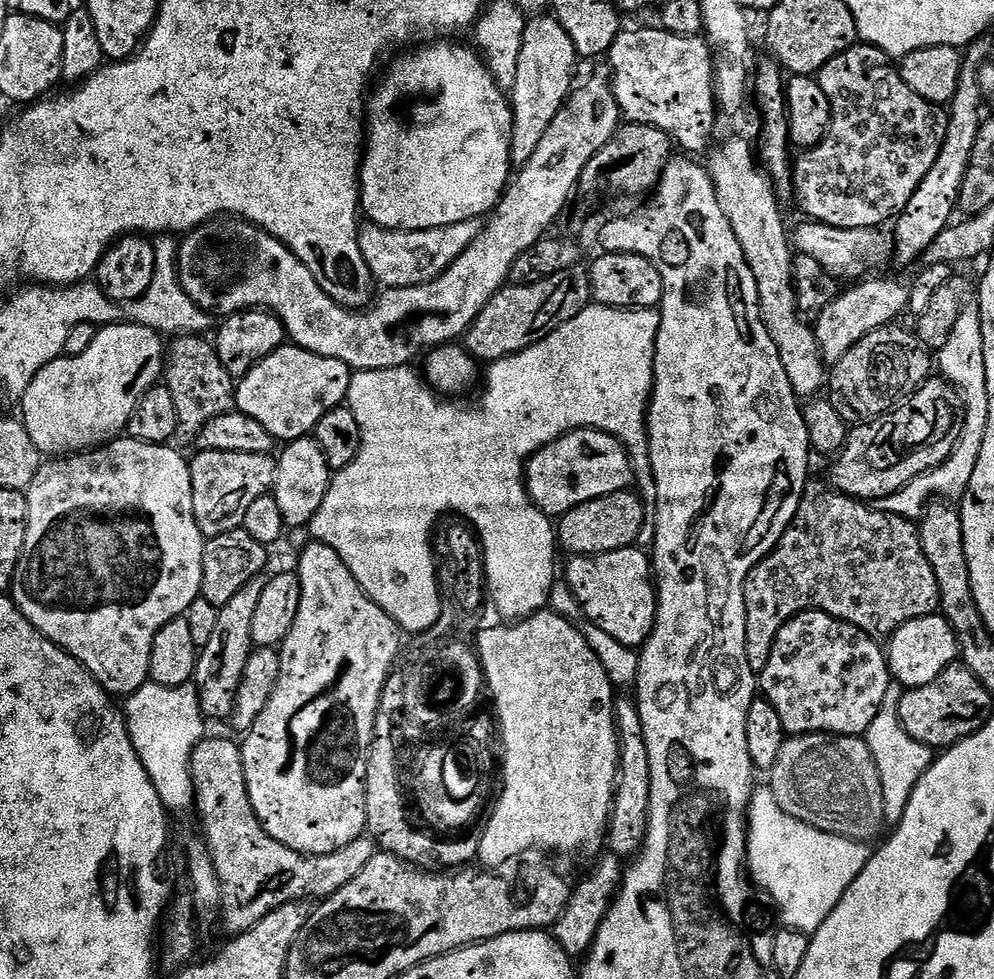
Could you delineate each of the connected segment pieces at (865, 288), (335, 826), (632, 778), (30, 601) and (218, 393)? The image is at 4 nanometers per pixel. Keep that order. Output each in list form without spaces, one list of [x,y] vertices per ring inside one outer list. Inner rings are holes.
[[[868,280],[856,282],[852,289],[841,291],[826,307],[815,317],[814,327],[816,337],[820,343],[820,353],[829,365],[838,363],[866,334],[879,328],[887,328],[900,315],[905,315],[908,306],[909,285],[899,284],[896,280]]]
[[[308,542],[300,552],[300,565],[294,568],[300,578],[302,586],[302,602],[298,606],[298,618],[294,618],[294,626],[290,626],[290,634],[286,634],[283,644],[279,645],[280,673],[278,686],[274,686],[274,694],[270,694],[270,702],[266,702],[266,710],[258,714],[258,722],[246,733],[242,740],[240,753],[242,766],[246,770],[246,790],[250,794],[250,806],[254,806],[254,814],[258,814],[258,822],[274,838],[274,842],[282,842],[290,850],[302,856],[329,856],[334,850],[342,850],[342,846],[350,846],[359,836],[365,835],[368,823],[366,822],[366,758],[374,738],[376,729],[376,715],[382,698],[382,690],[386,686],[388,677],[393,675],[398,661],[402,656],[400,627],[358,586],[354,574],[350,574],[350,566],[338,558],[338,550],[328,544]]]
[[[617,695],[616,727],[620,738],[620,775],[616,778],[616,802],[606,833],[606,848],[613,856],[632,858],[644,847],[651,808],[650,750],[646,750],[646,738],[642,734],[642,714],[631,695]]]
[[[117,438],[111,444],[101,444],[86,452],[77,452],[63,458],[52,458],[41,463],[26,489],[28,497],[28,529],[22,558],[10,585],[12,601],[20,613],[48,640],[54,641],[63,652],[68,652],[83,666],[113,697],[133,696],[142,685],[150,680],[150,650],[154,650],[154,638],[166,622],[183,617],[184,611],[195,600],[201,599],[202,554],[206,538],[194,518],[194,486],[192,466],[180,452],[168,444],[147,444],[131,438]]]
[[[203,335],[177,336],[171,341],[166,352],[166,387],[174,394],[174,410],[178,410],[178,430],[175,439],[195,441],[196,435],[214,418],[233,411],[236,408],[236,384],[234,377],[222,366],[222,358],[211,343],[204,341]]]

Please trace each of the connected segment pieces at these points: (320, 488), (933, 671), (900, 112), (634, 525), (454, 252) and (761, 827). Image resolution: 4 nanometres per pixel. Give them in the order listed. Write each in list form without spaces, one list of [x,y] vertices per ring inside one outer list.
[[[311,435],[287,441],[279,452],[270,494],[278,502],[278,510],[282,510],[282,518],[289,529],[311,525],[314,514],[318,514],[318,506],[322,506],[322,498],[326,498],[326,490],[332,485],[332,467],[326,462],[326,454],[322,454],[322,446]]]
[[[943,614],[914,618],[901,624],[886,644],[888,671],[891,672],[893,681],[905,690],[934,682],[942,670],[957,663],[959,654],[958,638]]]
[[[857,44],[830,59],[819,71],[816,79],[828,98],[829,106],[832,107],[832,118],[831,126],[823,141],[813,148],[805,149],[800,154],[801,157],[794,162],[794,188],[797,193],[800,191],[800,208],[808,215],[805,217],[809,221],[828,224],[832,228],[880,228],[888,219],[889,223],[893,218],[899,216],[901,210],[906,206],[906,202],[910,202],[910,198],[914,198],[914,190],[918,190],[922,178],[926,178],[926,174],[930,174],[930,169],[934,166],[947,136],[947,111],[941,105],[928,102],[908,87],[901,79],[899,69],[895,66],[893,59],[882,49],[867,44]]]
[[[632,490],[615,492],[574,506],[574,510],[559,517],[559,547],[572,556],[597,556],[633,547],[644,528],[644,504],[634,493]]]
[[[480,220],[454,222],[450,226],[434,226],[426,230],[383,228],[371,222],[359,229],[362,258],[370,270],[373,281],[381,289],[422,286],[434,282],[478,238],[482,231]]]
[[[757,787],[753,791],[752,800],[748,804],[748,862],[746,867],[756,887],[763,888],[774,898],[783,927],[809,934],[817,932],[822,922],[830,918],[834,906],[842,902],[842,894],[850,890],[850,882],[854,882],[854,878],[862,874],[869,855],[870,848],[867,843],[826,834],[786,814],[786,810],[782,810],[776,804],[771,787]]]

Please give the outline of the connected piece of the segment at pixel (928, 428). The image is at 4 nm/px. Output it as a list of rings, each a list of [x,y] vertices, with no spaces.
[[[929,378],[906,402],[876,420],[855,425],[844,449],[835,457],[830,484],[855,500],[881,500],[923,472],[934,470],[956,449],[962,427],[959,392],[943,378]]]

